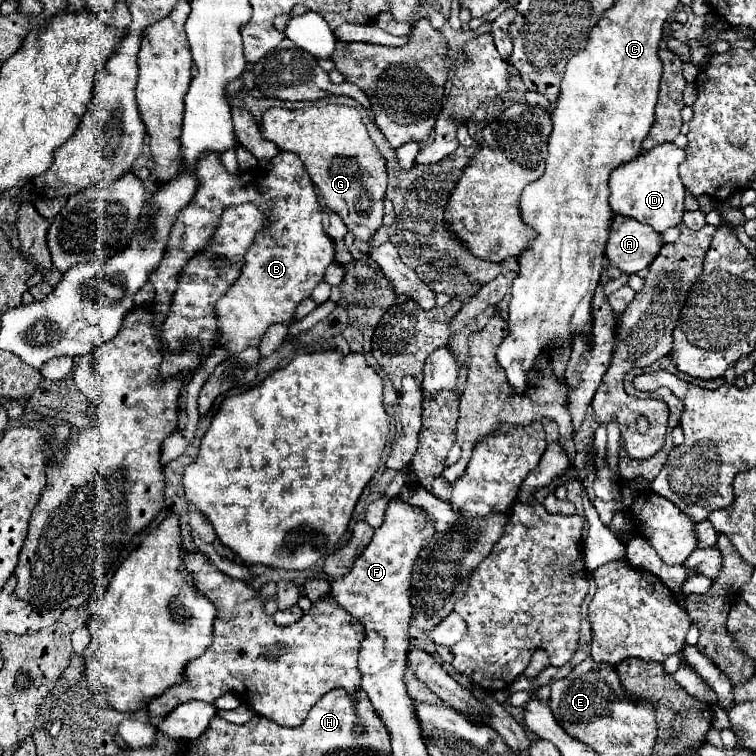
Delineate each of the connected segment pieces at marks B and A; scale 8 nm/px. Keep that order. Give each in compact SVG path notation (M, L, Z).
M279 151L273 157L269 173L249 171L241 173L239 177L231 177L219 157L215 153L209 153L199 159L197 177L199 189L195 193L195 199L191 199L191 203L179 213L175 227L171 229L163 261L149 277L157 291L153 303L159 315L163 317L169 309L171 295L175 293L177 275L181 267L189 261L189 257L193 257L207 245L225 207L251 201L263 211L267 211L267 207L273 205L273 211L267 213L267 235L263 231L255 237L255 243L245 255L241 277L215 305L221 331L217 345L227 347L235 355L245 347L257 347L271 323L293 321L297 305L305 297L311 297L311 291L321 283L319 273L323 273L333 263L335 245L329 235L323 233L321 205L317 199L315 185L311 183L303 161L295 153Z
M613 217L605 255L625 273L637 273L651 265L663 247L663 235L631 217Z

